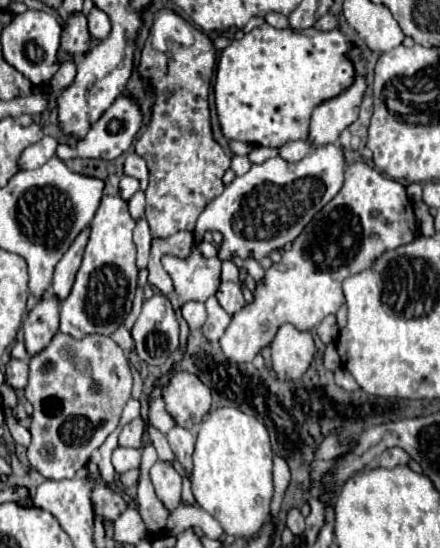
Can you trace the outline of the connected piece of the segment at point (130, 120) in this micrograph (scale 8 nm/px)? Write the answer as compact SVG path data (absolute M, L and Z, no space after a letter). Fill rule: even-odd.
M120 95L110 107L108 111L90 127L88 135L80 141L76 141L74 145L58 145L56 155L60 159L72 159L72 157L94 157L94 159L106 159L112 161L116 157L120 157L124 151L128 151L128 147L132 145L136 133L142 127L142 109L140 105L130 99L128 95Z

